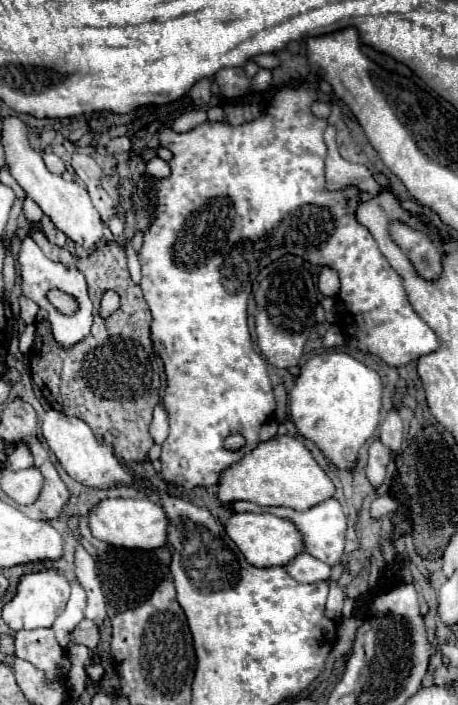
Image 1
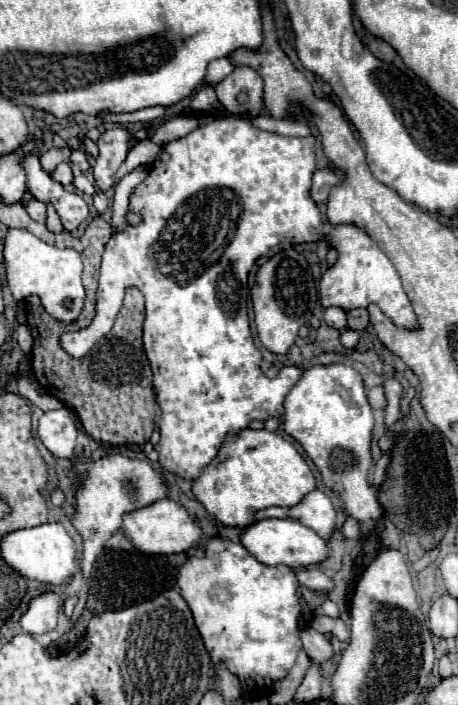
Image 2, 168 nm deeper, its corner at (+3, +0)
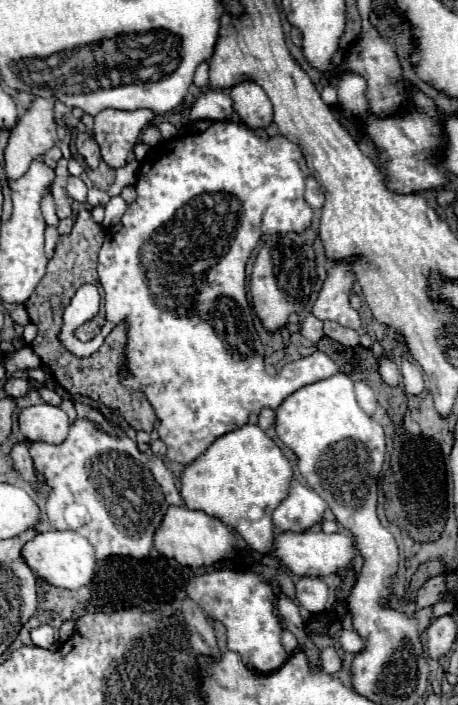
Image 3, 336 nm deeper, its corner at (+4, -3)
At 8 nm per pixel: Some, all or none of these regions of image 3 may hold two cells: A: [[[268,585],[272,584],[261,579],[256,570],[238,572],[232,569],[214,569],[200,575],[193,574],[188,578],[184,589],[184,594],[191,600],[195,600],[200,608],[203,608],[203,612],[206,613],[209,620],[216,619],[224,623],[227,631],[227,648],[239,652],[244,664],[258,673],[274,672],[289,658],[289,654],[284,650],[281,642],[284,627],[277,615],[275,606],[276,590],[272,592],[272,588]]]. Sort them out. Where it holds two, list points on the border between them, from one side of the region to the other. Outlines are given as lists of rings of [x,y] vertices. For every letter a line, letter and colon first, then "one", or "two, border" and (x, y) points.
A: one

